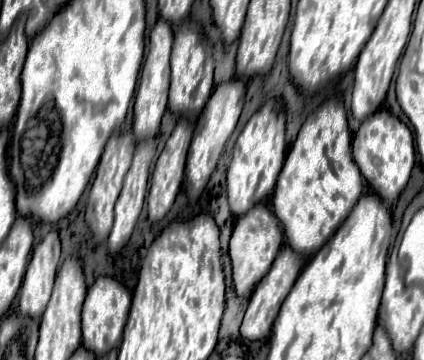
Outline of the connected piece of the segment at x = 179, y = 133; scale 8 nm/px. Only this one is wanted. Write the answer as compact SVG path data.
M178 123L170 139L166 141L164 151L158 157L146 201L150 223L164 219L164 215L170 211L170 207L176 201L176 195L184 179L184 163L190 141L192 141L192 125Z

